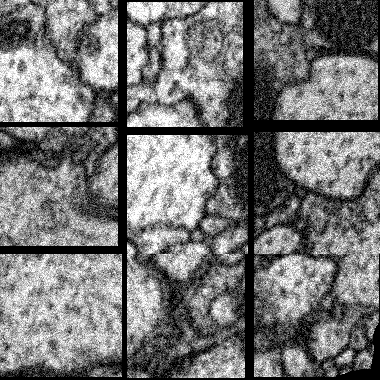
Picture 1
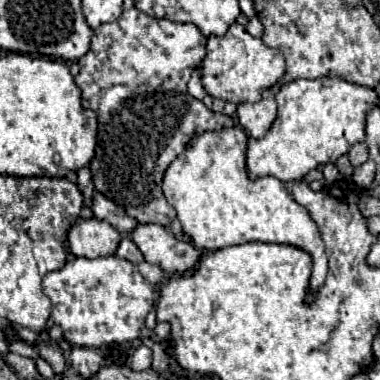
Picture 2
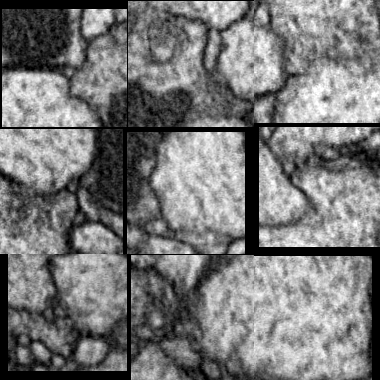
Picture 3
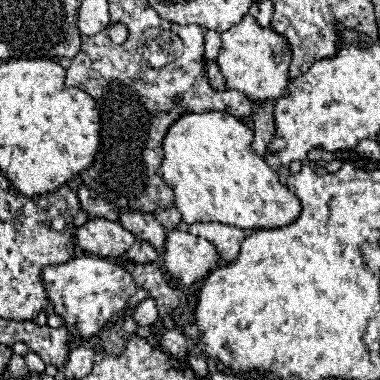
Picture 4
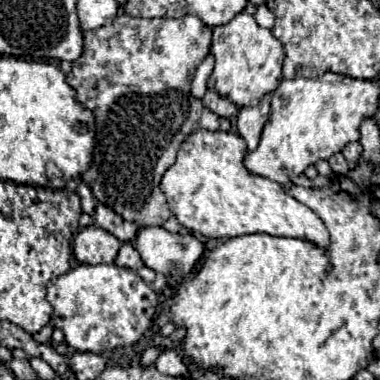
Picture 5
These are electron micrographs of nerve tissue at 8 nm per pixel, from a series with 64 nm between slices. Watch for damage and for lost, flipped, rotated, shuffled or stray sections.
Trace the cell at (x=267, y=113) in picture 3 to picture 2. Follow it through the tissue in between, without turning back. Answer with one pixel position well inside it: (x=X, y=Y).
(x=257, y=119)

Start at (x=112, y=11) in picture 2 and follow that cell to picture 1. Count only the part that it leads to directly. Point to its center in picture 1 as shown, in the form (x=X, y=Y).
(x=285, y=6)

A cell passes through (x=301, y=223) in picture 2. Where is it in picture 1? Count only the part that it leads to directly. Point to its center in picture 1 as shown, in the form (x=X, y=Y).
(x=164, y=175)

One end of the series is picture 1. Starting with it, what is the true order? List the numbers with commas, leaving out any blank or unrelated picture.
1, 4, 3, 5, 2

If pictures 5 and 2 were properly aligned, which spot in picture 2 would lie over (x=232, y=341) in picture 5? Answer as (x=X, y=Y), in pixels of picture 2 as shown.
(x=229, y=345)

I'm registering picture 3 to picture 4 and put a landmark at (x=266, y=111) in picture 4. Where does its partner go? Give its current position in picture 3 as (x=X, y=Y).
(x=267, y=103)

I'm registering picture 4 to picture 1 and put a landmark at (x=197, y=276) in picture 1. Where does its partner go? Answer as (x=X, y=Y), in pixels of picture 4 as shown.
(x=175, y=275)

